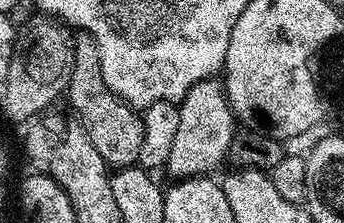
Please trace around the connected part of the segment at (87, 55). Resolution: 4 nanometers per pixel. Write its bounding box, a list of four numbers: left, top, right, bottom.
[68,32,144,169]

